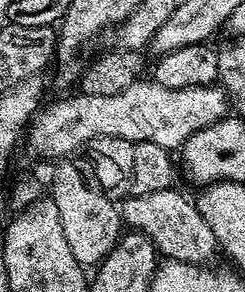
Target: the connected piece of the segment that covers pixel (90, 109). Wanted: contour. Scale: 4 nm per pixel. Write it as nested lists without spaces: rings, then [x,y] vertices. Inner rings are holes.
[[[140,79],[132,83],[132,87],[124,87],[124,91],[116,95],[88,95],[79,92],[77,96],[66,97],[63,101],[54,101],[50,106],[46,105],[34,114],[28,125],[32,152],[39,153],[42,157],[66,159],[71,156],[69,153],[74,153],[77,149],[79,152],[88,143],[88,139],[96,139],[100,135],[116,135],[120,139],[128,139],[132,142],[147,141],[171,151],[178,151],[193,133],[216,123],[228,113],[228,94],[217,84],[173,89],[160,87],[160,83],[152,79]]]

